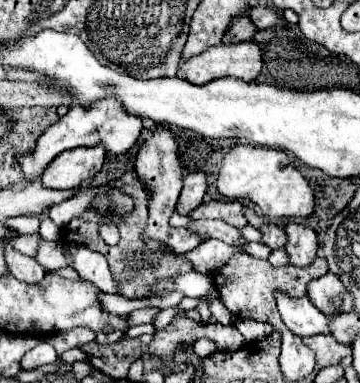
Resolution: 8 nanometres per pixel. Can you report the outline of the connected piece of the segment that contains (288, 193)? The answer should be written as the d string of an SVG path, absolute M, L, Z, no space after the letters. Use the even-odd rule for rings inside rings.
M252 144L232 146L218 172L218 192L230 200L256 202L266 218L310 216L314 212L314 192L306 178L290 164L284 150L262 148Z

